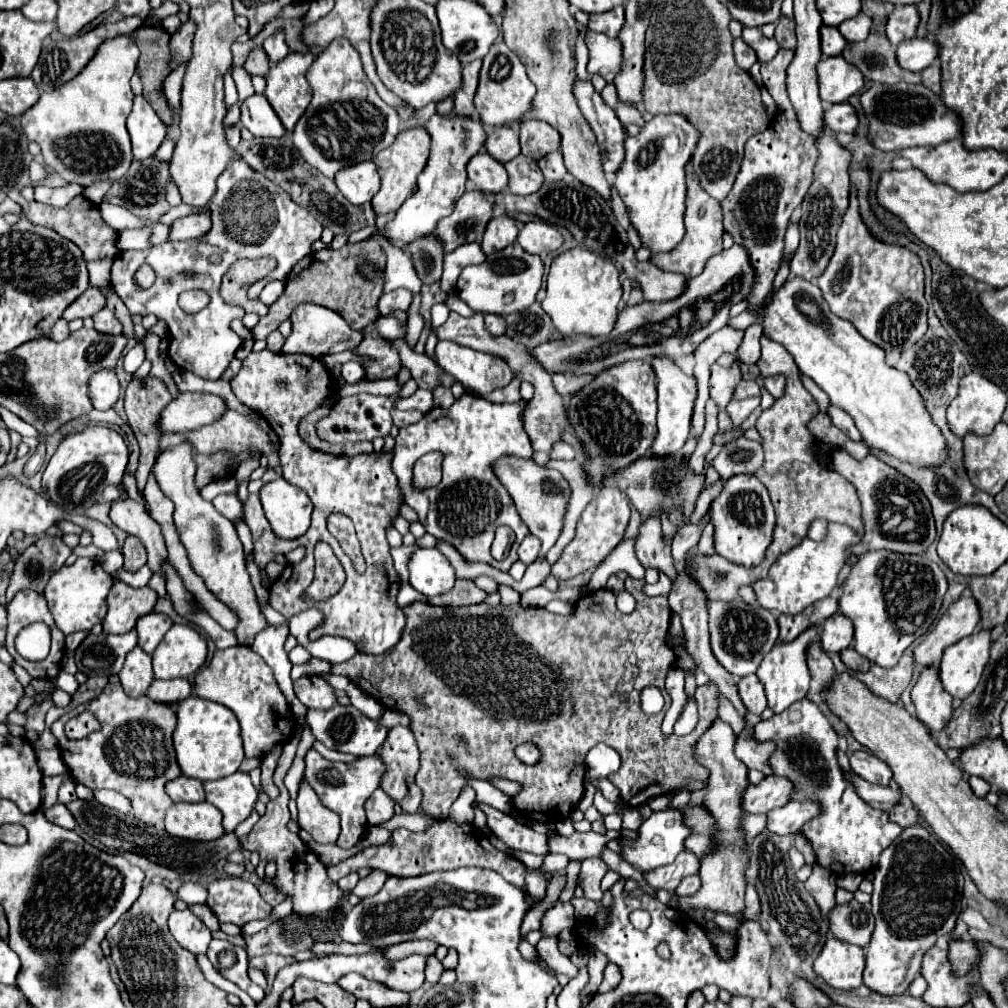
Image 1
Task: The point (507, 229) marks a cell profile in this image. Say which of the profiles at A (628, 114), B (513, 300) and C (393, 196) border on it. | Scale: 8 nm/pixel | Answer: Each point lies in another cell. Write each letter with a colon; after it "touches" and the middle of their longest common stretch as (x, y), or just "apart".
A: apart
B: touches (501, 249)
C: apart

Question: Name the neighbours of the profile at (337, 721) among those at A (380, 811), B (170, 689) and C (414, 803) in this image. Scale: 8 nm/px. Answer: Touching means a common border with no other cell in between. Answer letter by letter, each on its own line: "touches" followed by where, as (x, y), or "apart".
A: apart
B: apart
C: touches (383, 741)

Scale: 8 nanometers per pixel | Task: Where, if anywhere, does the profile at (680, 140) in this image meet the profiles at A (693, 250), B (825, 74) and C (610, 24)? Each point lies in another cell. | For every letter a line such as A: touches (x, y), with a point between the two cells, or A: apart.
A: touches (683, 216)
B: apart
C: apart

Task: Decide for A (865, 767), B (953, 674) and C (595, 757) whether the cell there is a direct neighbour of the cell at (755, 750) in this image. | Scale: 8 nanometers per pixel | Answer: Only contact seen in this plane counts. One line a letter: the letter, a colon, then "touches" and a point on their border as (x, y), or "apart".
A: apart
B: apart
C: apart

